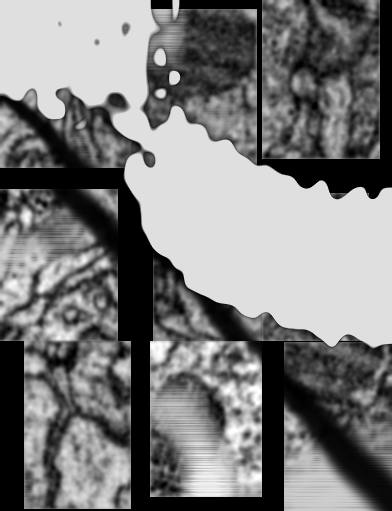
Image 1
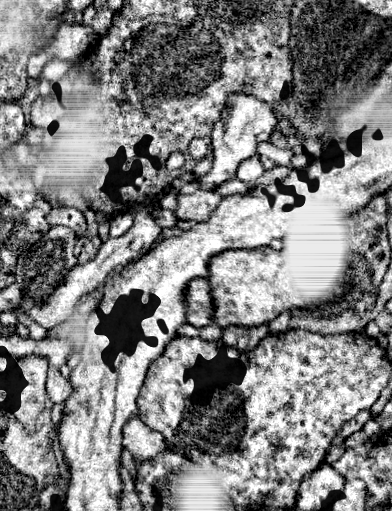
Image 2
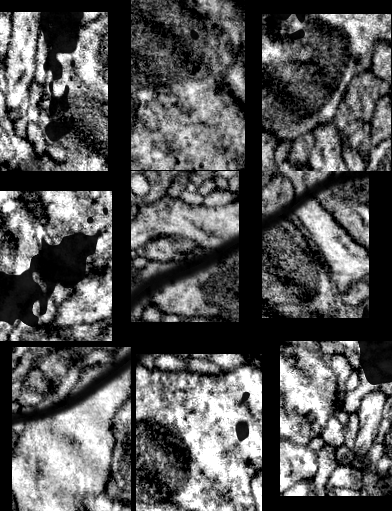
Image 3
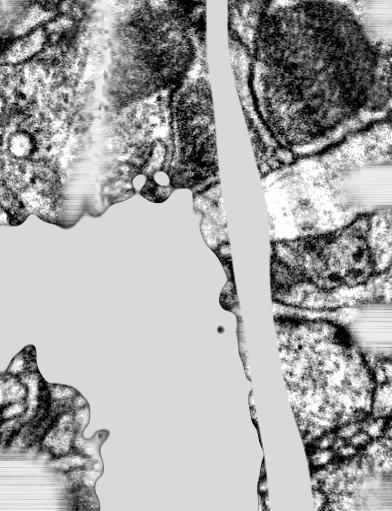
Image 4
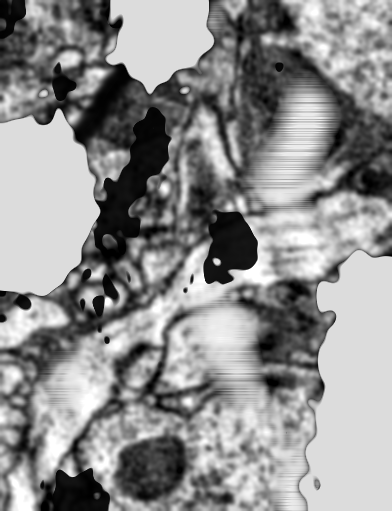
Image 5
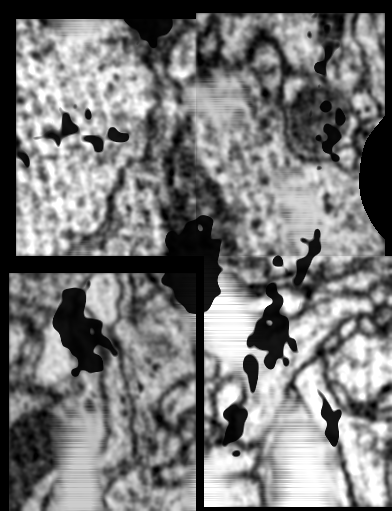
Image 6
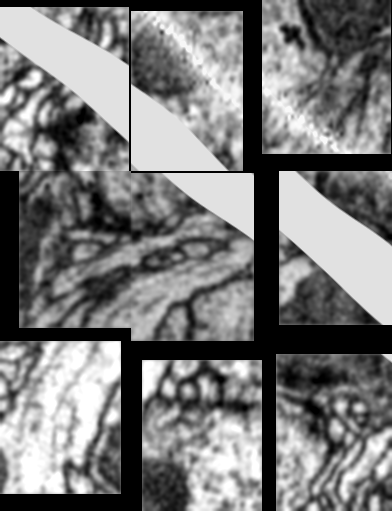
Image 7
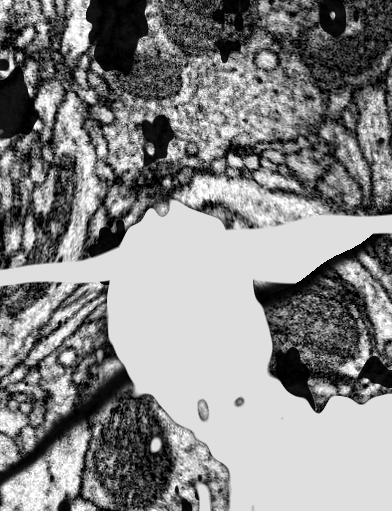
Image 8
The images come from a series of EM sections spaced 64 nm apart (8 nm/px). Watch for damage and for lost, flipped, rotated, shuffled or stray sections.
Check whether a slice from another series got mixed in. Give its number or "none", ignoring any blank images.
6

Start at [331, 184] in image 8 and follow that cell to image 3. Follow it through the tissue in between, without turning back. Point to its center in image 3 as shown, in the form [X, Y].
[281, 189]

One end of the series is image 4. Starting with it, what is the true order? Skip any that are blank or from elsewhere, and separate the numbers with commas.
4, 5, 2, 7, 3, 8, 1

